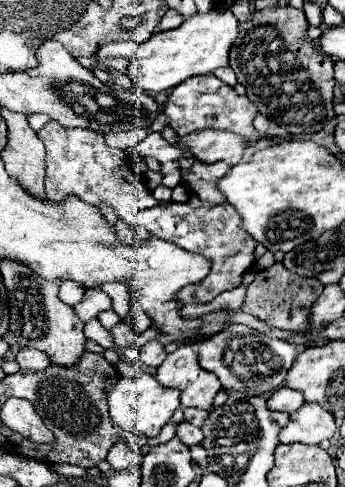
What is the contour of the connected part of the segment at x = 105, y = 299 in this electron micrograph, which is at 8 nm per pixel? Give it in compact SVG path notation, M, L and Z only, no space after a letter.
M90 289L90 291L84 293L82 301L74 307L74 311L84 323L88 323L88 321L96 319L98 313L108 311L110 307L112 307L112 301L102 289Z

